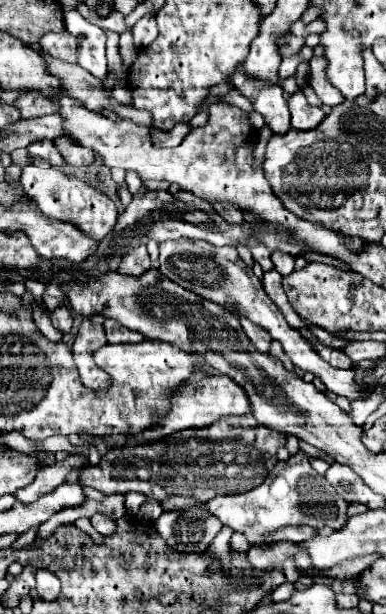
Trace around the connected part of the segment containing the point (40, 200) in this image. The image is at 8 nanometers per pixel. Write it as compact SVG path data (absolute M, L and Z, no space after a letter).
M33 165L25 167L23 189L47 217L73 223L73 225L77 225L77 229L81 229L87 237L93 237L95 241L103 239L109 233L109 229L113 229L115 219L119 215L117 205L105 193L93 189L91 185L83 183L81 179L77 179L73 175L67 177L65 173L61 173L53 167L47 167L47 169L33 167Z

